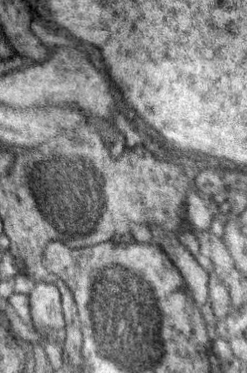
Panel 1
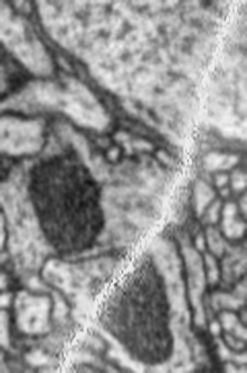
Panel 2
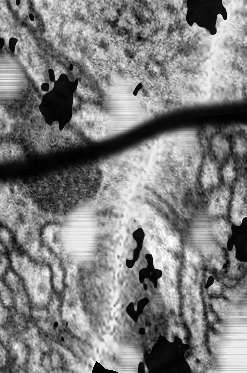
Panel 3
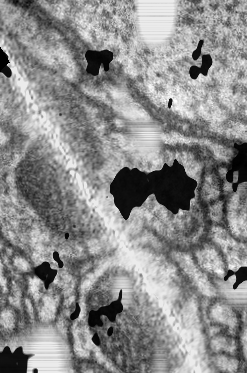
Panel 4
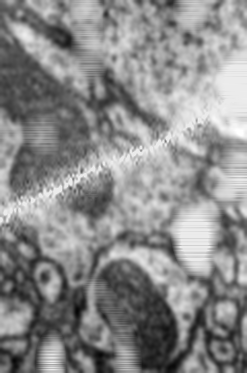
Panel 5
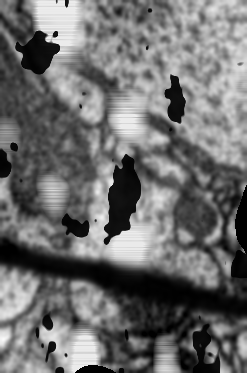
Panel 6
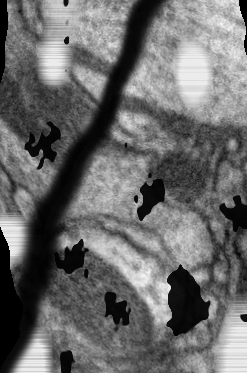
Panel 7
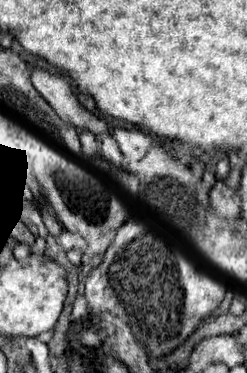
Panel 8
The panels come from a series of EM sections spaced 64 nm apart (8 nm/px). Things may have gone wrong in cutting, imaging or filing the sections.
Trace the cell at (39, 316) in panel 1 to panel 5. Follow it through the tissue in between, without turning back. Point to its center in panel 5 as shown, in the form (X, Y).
(47, 276)

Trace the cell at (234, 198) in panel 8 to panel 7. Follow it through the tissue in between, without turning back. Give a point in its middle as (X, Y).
(231, 178)

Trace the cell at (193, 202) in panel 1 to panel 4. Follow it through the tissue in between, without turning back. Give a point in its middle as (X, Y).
(211, 187)

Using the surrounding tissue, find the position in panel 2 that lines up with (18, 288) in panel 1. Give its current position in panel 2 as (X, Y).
(3, 303)

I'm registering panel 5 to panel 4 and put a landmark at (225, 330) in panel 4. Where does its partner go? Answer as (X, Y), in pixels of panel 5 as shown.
(228, 337)

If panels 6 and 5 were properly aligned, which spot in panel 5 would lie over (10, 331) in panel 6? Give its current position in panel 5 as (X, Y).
(23, 344)

